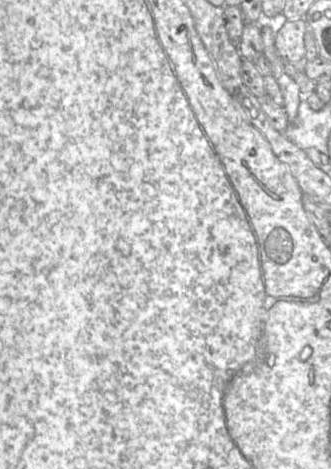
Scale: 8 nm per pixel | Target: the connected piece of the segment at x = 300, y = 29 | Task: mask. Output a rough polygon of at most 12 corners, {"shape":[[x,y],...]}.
{"shape":[[288,21],[275,36],[278,55],[297,64],[305,54],[306,21]]}

